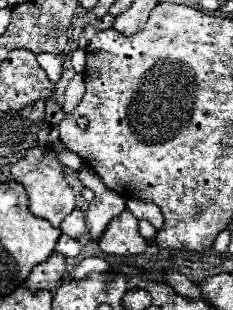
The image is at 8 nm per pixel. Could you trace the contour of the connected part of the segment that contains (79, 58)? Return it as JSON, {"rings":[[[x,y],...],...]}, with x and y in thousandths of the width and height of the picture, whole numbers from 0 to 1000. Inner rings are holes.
{"rings":[[[326,158],[309,171],[309,223],[326,235],[361,235],[361,223],[369,223],[369,165],[361,158]]]}

